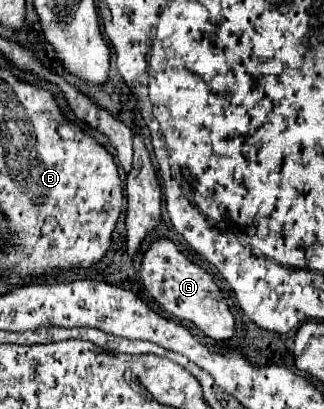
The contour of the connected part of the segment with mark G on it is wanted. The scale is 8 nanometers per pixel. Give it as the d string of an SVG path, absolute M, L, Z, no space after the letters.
M157 239L149 243L141 261L141 281L147 293L177 319L193 321L205 335L217 341L233 337L235 319L221 295L221 289L215 285L211 275L197 263L191 263L173 241Z

